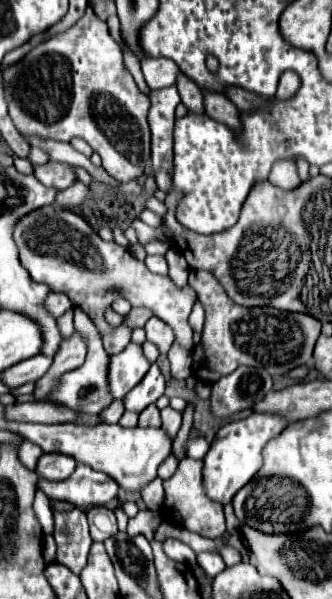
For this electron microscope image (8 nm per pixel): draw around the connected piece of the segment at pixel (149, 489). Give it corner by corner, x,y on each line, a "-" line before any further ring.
155,478
155,480
147,482
145,486
141,486
141,496
143,496
145,506
149,510
157,512
161,508
161,502
163,502
163,480

